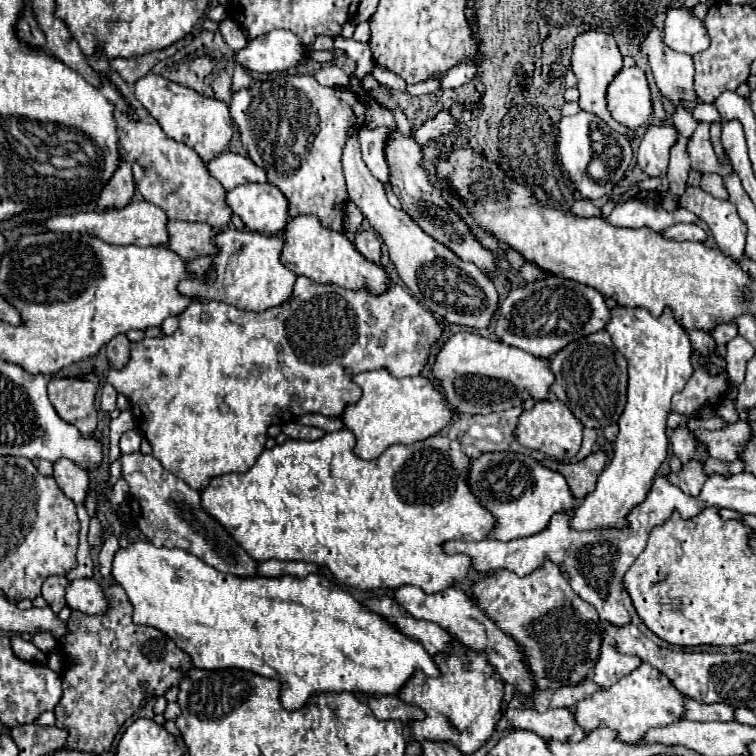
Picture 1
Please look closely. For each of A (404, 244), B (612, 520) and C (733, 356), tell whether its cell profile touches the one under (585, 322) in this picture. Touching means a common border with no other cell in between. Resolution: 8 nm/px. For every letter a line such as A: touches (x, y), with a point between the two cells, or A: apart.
A: touches (495, 313)
B: touches (608, 318)
C: apart

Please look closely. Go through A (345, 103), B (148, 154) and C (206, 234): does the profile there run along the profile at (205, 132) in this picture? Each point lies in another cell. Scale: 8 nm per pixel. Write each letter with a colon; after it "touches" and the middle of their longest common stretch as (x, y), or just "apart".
A: touches (230, 114)
B: touches (178, 141)
C: apart

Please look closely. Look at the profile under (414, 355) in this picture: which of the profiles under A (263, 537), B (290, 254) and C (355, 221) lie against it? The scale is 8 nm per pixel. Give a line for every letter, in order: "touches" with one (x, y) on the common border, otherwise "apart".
A: touches (233, 471)
B: touches (344, 287)
C: apart

